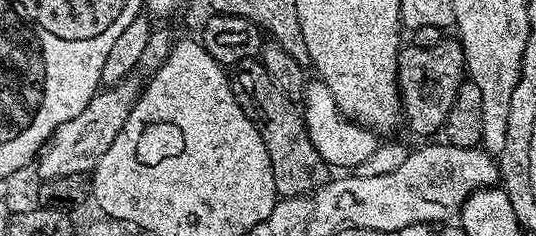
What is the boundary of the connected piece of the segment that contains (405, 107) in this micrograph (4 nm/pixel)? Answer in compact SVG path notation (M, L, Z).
M441 39L438 46L414 48L404 46L400 49L396 81L400 87L400 111L403 123L420 138L432 138L443 129L450 114L450 106L466 79L464 50L459 39Z

